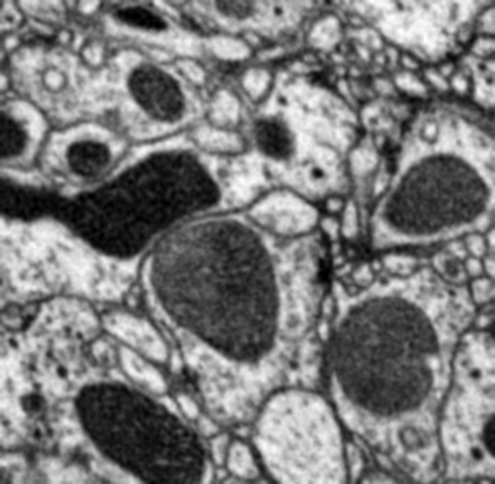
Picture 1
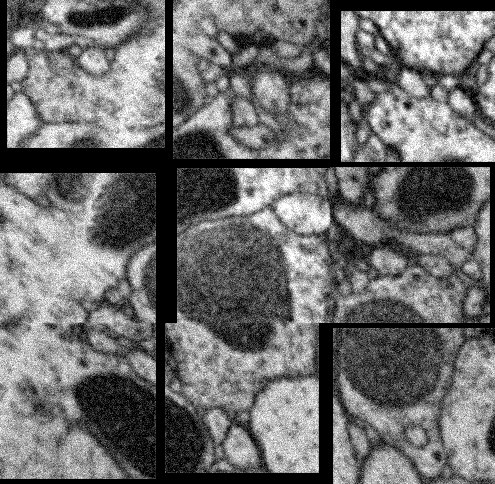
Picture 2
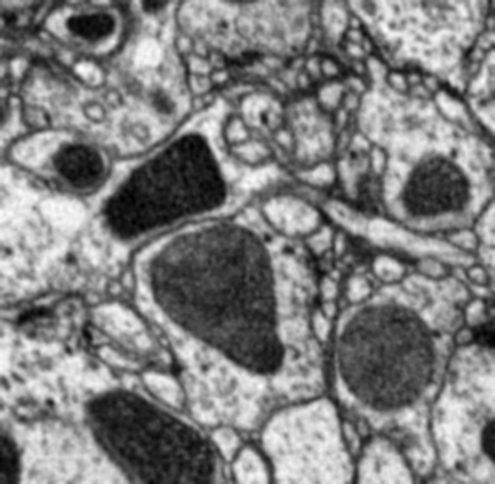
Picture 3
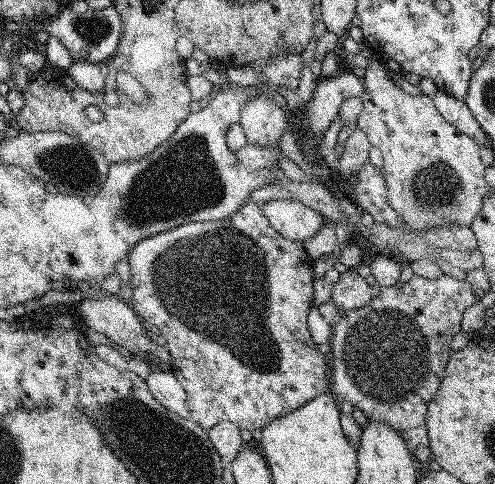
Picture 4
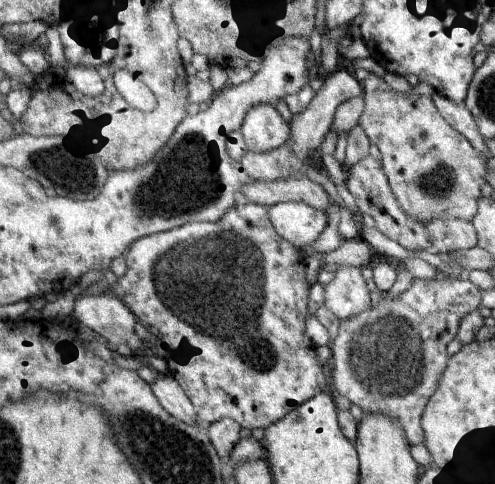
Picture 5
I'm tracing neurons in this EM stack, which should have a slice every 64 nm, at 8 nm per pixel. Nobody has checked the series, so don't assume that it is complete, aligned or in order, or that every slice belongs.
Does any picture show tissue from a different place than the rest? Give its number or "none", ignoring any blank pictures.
none

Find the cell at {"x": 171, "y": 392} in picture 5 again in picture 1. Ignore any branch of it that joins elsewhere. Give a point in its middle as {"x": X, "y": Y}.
{"x": 143, "y": 373}

